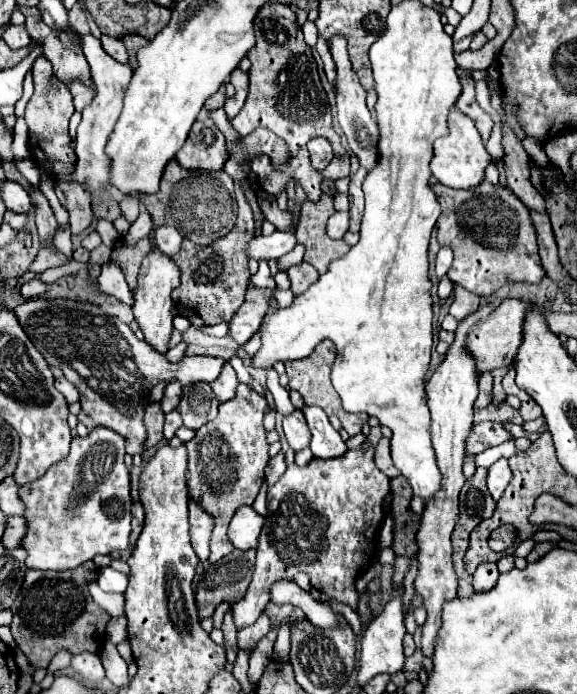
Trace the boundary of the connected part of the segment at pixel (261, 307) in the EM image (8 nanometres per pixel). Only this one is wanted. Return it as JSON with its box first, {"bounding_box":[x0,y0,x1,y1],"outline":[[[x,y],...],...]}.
{"bounding_box":[229,286,273,346],"outline":[[[255,286],[247,288],[245,302],[241,304],[241,308],[235,312],[235,316],[229,322],[229,336],[239,346],[243,346],[259,330],[259,322],[265,316],[271,296],[273,296],[273,290],[255,288]]]}

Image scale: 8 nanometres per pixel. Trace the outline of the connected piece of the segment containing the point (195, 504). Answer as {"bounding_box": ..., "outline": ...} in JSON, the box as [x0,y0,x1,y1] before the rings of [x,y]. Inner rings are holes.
{"bounding_box":[189,496,215,562],"outline":[[[189,496],[189,522],[191,522],[191,546],[199,562],[205,562],[209,558],[209,540],[215,528],[215,518],[201,506],[199,500],[191,496]]]}

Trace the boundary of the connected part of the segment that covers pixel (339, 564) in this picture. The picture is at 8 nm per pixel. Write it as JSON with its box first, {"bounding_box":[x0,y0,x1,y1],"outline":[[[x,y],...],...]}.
{"bounding_box":[231,440,391,628],"outline":[[[367,440],[367,450],[359,446],[355,450],[347,450],[339,458],[329,458],[329,460],[313,458],[303,468],[291,464],[291,468],[287,468],[285,474],[269,488],[267,492],[269,512],[265,516],[265,524],[257,542],[257,564],[255,564],[253,580],[249,584],[245,598],[231,606],[237,628],[251,626],[259,618],[259,614],[265,610],[271,598],[271,584],[275,584],[275,580],[293,580],[295,574],[299,572],[305,572],[309,576],[313,588],[325,592],[333,600],[343,602],[355,610],[359,602],[359,594],[355,590],[355,578],[369,568],[377,552],[375,532],[383,522],[385,516],[383,502],[391,490],[389,478],[375,466],[373,456],[375,456],[375,446]]]}

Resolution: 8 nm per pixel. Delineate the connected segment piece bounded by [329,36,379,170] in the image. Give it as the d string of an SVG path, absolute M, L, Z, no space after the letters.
M335 36L331 38L331 44L329 44L329 50L331 50L331 56L337 64L337 120L347 136L347 142L349 142L349 148L355 152L355 156L359 158L359 164L363 168L373 168L377 164L377 158L379 158L379 150L377 150L377 140L379 140L379 128L377 128L377 122L373 120L367 104L365 104L365 96L367 92L361 88L355 72L351 70L351 62L349 62L349 56L347 56L347 40L343 36Z

